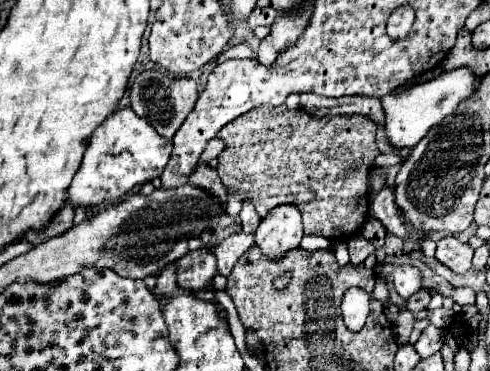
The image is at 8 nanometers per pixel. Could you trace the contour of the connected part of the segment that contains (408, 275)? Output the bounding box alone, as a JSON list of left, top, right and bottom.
[382,264,420,300]

